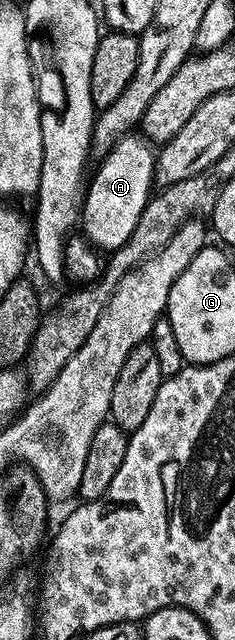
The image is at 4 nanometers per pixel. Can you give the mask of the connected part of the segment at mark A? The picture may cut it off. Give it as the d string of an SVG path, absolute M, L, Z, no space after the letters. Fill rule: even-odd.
M130 131L119 138L110 153L99 161L97 174L93 182L91 177L83 193L79 222L80 232L98 250L112 251L123 247L127 239L131 239L131 231L135 231L135 223L139 223L139 215L143 215L143 207L149 201L155 185L154 160L154 146L144 136Z

